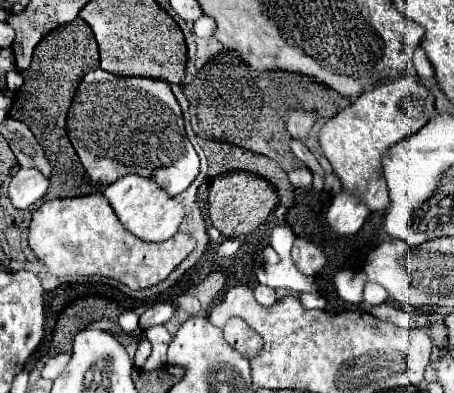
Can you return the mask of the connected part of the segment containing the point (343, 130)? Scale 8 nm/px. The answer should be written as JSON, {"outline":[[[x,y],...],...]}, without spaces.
{"outline":[[[409,71],[397,81],[361,93],[355,103],[331,117],[319,131],[319,145],[331,163],[333,173],[341,181],[341,189],[359,197],[369,211],[385,211],[389,205],[389,193],[383,179],[381,157],[391,145],[417,133],[433,113],[433,95],[427,87],[419,85],[413,71]]]}

